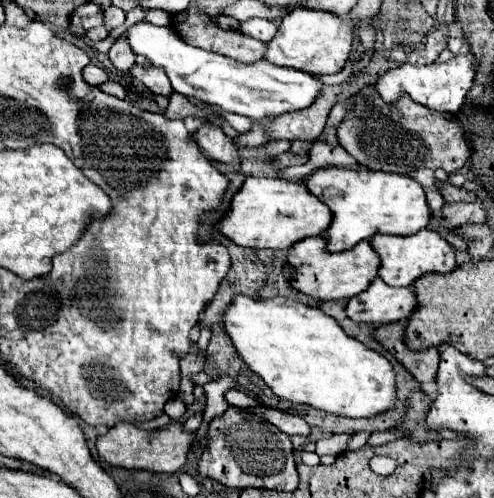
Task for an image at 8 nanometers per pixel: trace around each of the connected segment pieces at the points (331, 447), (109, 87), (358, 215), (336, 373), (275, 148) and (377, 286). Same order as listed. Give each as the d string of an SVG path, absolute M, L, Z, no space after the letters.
M343 433L332 435L328 439L320 439L316 443L316 453L318 455L334 455L338 456L346 451L346 446L351 438L352 433Z
M106 81L100 85L100 89L108 95L114 95L114 97L120 97L120 99L126 99L126 89L118 83L118 81Z
M318 169L304 181L306 189L326 203L332 211L332 223L322 233L326 251L346 251L362 239L376 233L412 235L424 229L430 221L430 209L424 201L424 189L410 177L380 171L348 171L348 169Z
M236 295L224 311L224 331L248 369L260 375L272 393L282 399L306 403L344 417L372 417L394 409L396 377L392 365L380 353L370 351L360 341L348 337L332 317L316 307L286 297L252 299L248 295Z
M270 140L266 144L266 150L271 157L275 157L278 154L289 151L290 147L291 142L288 140Z
M376 277L366 291L352 297L346 315L356 323L386 325L406 319L416 309L416 295L410 287L390 287Z

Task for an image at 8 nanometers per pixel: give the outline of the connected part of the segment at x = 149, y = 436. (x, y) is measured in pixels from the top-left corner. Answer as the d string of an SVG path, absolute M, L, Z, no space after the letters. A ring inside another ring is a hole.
M118 423L112 427L106 435L100 435L96 441L96 449L102 461L124 467L124 469L146 469L154 473L178 473L182 465L188 459L188 453L192 449L192 443L196 439L196 433L190 433L184 429L182 423L170 423L164 429L156 431L144 431L132 423Z

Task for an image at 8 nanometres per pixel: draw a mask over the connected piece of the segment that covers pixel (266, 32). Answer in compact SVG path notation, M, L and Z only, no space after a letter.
M248 19L248 21L240 23L240 27L242 27L244 35L250 35L250 37L254 37L258 41L264 41L264 43L272 41L276 31L278 31L276 23L272 23L268 19Z

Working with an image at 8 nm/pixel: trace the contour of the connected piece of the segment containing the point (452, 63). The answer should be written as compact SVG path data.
M464 51L442 65L420 65L420 67L400 65L378 79L376 91L386 103L396 103L406 93L416 103L428 109L444 111L444 113L458 113L466 99L466 93L472 87L472 79L474 79L474 59L470 51Z

